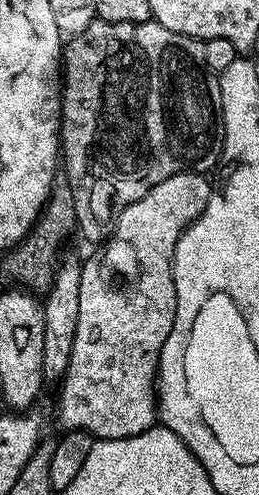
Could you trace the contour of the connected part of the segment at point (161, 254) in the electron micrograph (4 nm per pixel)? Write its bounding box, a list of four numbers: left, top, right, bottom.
[58,169,212,440]

